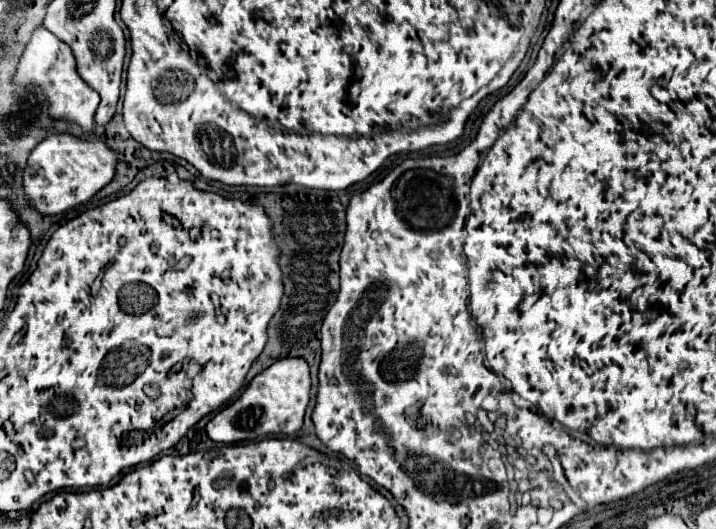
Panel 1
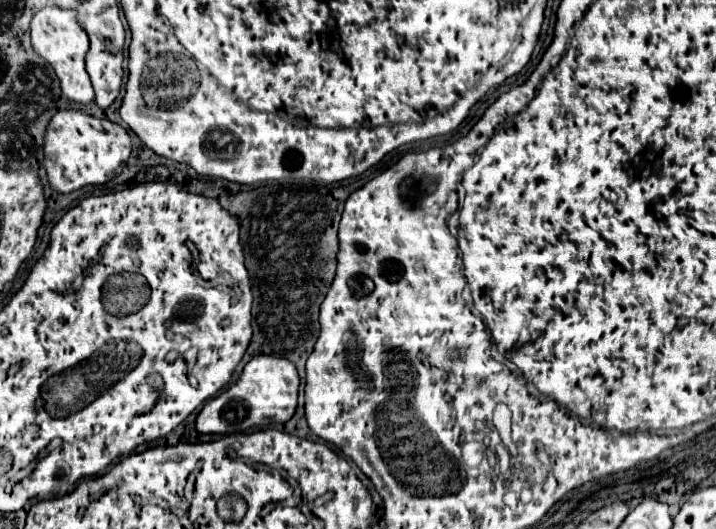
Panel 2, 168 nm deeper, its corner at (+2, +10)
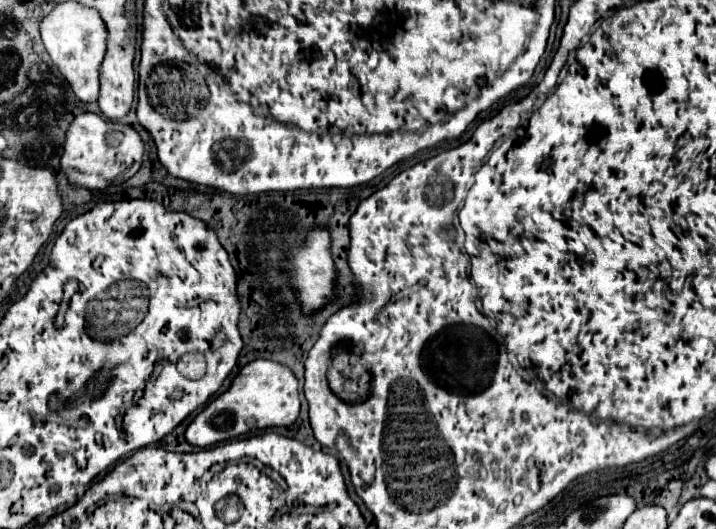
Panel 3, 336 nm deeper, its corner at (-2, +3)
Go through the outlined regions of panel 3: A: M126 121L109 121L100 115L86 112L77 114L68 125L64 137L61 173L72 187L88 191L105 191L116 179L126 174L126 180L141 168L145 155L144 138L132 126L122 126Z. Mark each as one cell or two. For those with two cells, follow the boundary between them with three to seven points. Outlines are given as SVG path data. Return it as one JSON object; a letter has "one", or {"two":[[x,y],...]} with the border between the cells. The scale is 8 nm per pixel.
{"A":"one"}

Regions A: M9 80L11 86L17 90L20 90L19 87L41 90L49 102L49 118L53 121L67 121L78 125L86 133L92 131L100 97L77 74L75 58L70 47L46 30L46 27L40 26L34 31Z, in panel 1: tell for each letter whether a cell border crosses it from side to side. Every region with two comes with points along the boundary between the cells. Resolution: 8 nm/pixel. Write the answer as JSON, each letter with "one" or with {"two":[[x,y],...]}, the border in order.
{"A":"one"}

